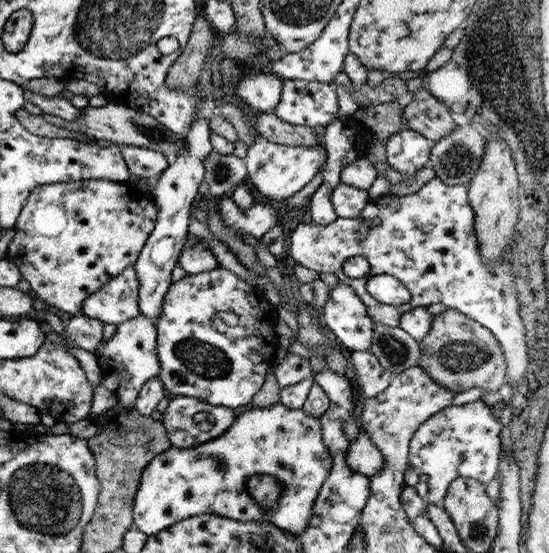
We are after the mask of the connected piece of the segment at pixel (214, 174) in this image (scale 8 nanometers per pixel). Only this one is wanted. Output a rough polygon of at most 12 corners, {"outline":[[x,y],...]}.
{"outline":[[211,152],[204,181],[216,199],[231,196],[248,176],[244,160]]}

